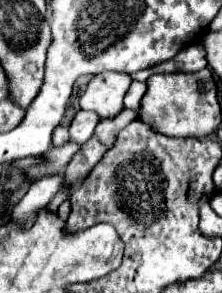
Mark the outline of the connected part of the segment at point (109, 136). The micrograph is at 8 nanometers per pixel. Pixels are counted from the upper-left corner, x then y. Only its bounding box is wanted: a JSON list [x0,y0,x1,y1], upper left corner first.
[95,108,137,150]

